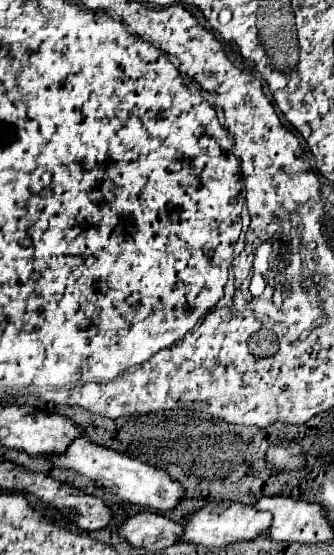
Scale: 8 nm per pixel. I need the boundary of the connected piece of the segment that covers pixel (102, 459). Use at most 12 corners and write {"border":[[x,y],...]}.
{"border":[[77,437],[53,465],[133,505],[175,509],[167,471]]}

